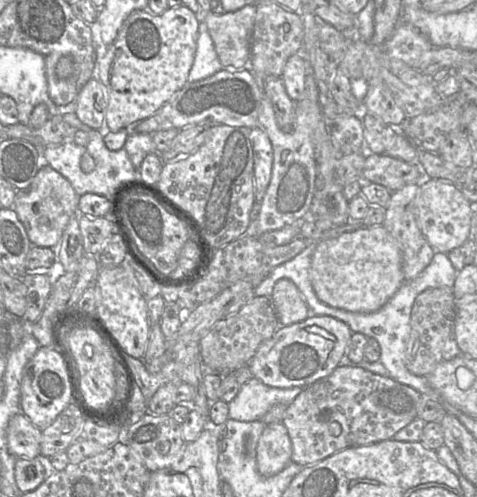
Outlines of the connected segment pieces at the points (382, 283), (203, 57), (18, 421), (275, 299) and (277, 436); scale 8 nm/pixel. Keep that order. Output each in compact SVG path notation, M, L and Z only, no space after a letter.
M383 225L357 228L320 241L312 256L309 277L319 300L359 313L382 308L405 282L400 248Z
M203 19L199 22L199 35L195 58L188 75L188 82L204 80L225 69L215 50L213 40Z
M19 412L11 417L7 427L9 452L15 457L35 458L41 455L42 430Z
M282 278L275 283L270 298L280 326L298 323L310 316L311 311L301 292L287 278Z
M282 422L266 425L256 448L258 472L273 476L281 472L291 462L292 443Z

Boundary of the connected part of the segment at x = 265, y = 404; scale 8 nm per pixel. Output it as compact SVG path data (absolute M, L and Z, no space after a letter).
M252 377L228 403L229 419L252 422L261 420L275 404L290 405L305 387L277 388Z

